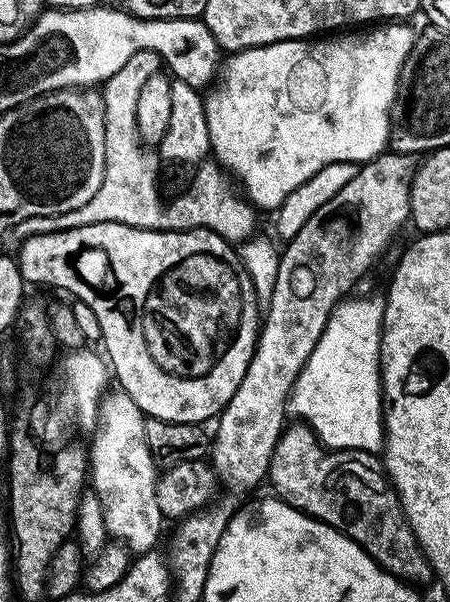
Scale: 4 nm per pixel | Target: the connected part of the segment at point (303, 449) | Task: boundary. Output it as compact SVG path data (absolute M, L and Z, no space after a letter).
M290 423L283 428L272 451L268 481L269 484L274 484L273 492L281 495L292 507L307 513L309 517L328 523L332 528L351 537L377 565L393 577L397 577L399 581L417 583L419 586L426 585L429 581L433 582L434 569L430 560L426 558L426 552L418 545L410 521L388 480L383 462L373 453L358 452L356 449L327 449L309 425L294 424L298 425Z

